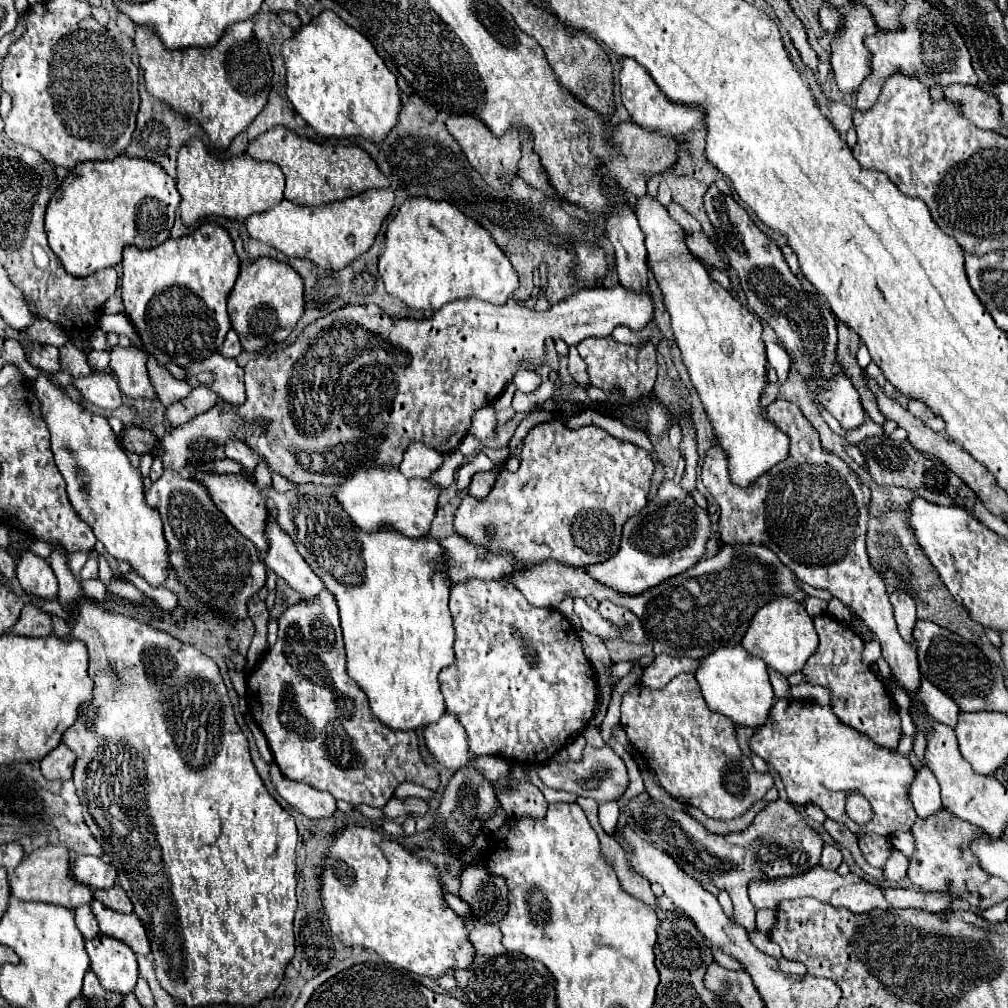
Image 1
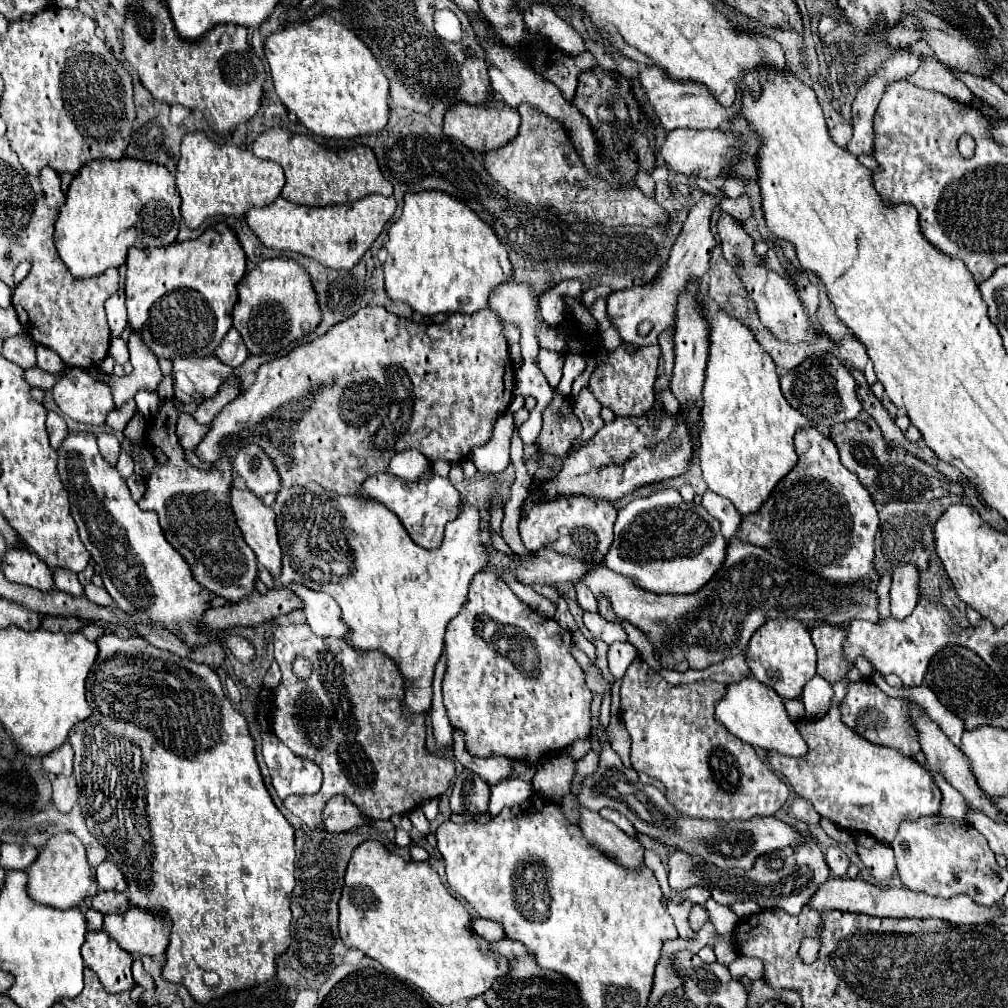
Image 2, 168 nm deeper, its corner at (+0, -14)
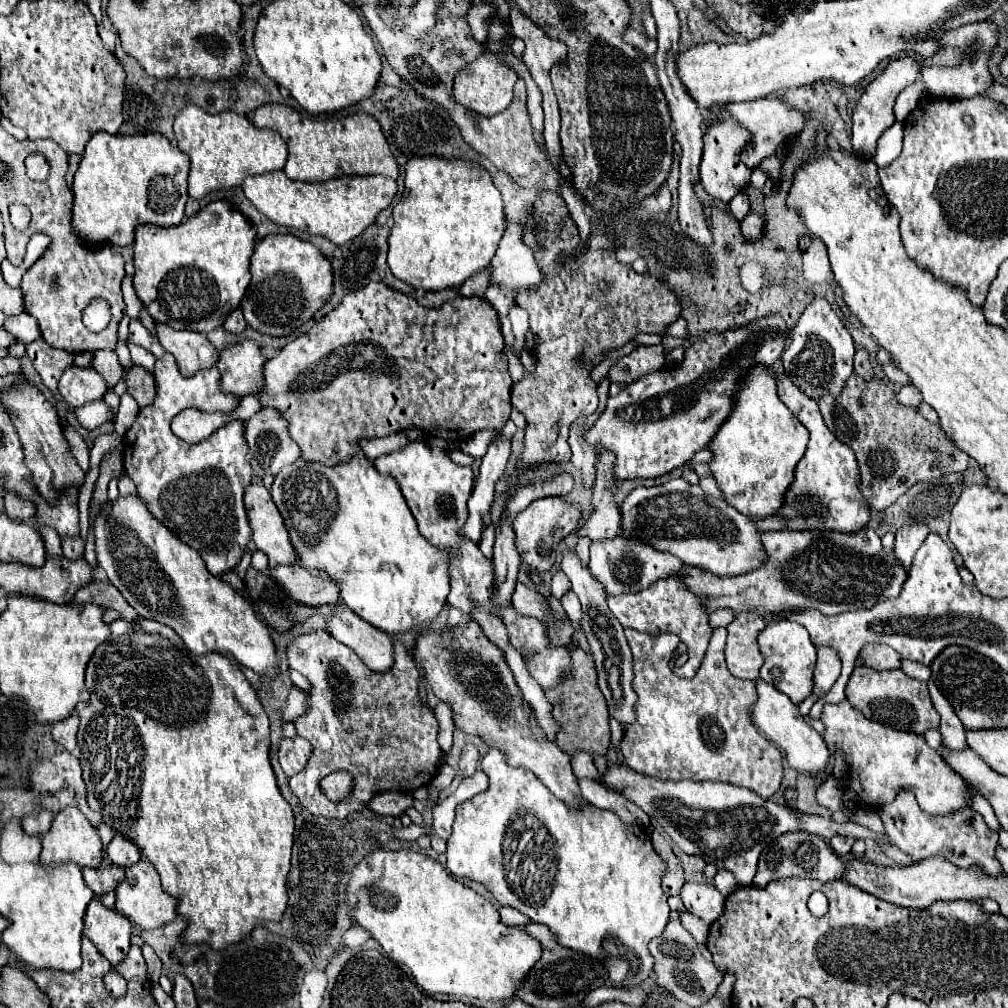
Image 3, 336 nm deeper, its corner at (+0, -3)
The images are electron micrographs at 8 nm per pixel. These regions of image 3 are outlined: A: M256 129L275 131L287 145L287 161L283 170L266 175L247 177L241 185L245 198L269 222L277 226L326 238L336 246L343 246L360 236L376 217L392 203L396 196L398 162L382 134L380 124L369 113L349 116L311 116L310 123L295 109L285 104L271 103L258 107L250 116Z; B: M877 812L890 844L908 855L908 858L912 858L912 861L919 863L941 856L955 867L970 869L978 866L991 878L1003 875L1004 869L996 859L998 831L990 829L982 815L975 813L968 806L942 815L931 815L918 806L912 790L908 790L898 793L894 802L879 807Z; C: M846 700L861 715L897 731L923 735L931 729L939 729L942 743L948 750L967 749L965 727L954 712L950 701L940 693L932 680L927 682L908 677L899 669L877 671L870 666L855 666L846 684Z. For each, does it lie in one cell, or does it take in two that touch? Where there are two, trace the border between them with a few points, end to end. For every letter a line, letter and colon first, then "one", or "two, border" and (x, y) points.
A: two, border (283, 170), (293, 180), (306, 182), (321, 182), (357, 174), (381, 174), (394, 180)
B: one
C: two, border (927, 682), (927, 691), (931, 703), (939, 716), (939, 728)

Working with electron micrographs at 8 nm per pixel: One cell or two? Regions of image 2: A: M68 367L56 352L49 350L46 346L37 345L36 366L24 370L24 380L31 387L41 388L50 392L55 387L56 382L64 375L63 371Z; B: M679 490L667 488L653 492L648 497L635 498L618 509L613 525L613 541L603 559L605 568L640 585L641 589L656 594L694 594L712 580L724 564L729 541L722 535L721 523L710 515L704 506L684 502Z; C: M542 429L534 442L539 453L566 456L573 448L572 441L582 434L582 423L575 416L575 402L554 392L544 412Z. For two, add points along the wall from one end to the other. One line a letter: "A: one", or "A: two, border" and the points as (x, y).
A: two, border (36, 366), (50, 373), (63, 374)
B: one
C: one

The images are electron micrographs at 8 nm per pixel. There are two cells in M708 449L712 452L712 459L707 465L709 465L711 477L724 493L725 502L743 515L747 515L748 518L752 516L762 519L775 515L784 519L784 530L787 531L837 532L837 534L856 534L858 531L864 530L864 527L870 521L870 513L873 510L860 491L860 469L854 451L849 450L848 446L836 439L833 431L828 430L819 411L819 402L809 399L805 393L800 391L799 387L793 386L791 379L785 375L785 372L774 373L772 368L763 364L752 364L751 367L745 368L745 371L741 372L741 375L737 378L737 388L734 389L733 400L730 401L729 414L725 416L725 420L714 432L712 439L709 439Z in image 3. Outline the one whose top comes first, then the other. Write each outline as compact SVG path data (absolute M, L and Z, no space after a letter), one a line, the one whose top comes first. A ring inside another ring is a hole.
M752 364L737 378L729 414L709 439L712 459L707 465L728 505L748 518L762 519L775 515L781 507L808 440L809 431L780 400L777 373L766 365Z
M785 372L777 374L777 379L780 400L809 431L809 440L775 516L784 519L784 530L787 531L856 534L864 530L873 510L860 491L860 469L854 451L849 450L848 446L836 439L833 431L828 430L819 411L819 402L809 399L799 387L793 386Z

